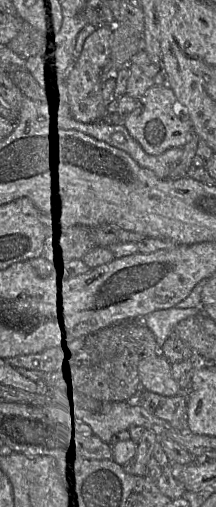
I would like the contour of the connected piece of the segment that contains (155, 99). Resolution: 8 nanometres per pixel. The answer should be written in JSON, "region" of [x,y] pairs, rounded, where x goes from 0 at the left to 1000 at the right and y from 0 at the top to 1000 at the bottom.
{"region":[[[778,168],[699,172],[648,193],[639,211],[588,231],[574,247],[606,268],[694,306],[745,306],[778,294],[852,290],[898,262],[866,221]]]}

